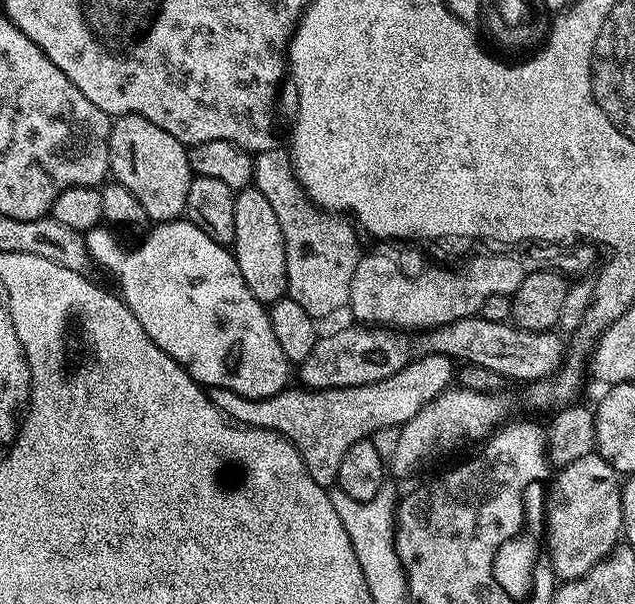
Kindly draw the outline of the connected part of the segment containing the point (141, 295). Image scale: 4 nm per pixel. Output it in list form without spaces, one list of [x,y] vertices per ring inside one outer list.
[[[187,219],[154,224],[147,236],[142,240],[146,241],[138,249],[131,250],[130,253],[108,231],[110,232],[108,228],[98,227],[90,229],[88,233],[84,234],[85,246],[89,252],[90,262],[97,264],[98,261],[117,280],[118,287],[116,286],[116,288],[119,290],[121,300],[124,301],[125,306],[135,315],[135,319],[139,319],[143,331],[147,331],[150,339],[164,353],[171,355],[171,359],[175,359],[175,363],[179,367],[187,370],[198,385],[208,387],[209,389],[223,387],[227,391],[235,391],[235,395],[243,395],[247,399],[263,399],[264,397],[280,393],[282,389],[290,384],[289,370],[291,370],[291,364],[288,357],[283,353],[282,348],[279,347],[278,340],[275,339],[275,332],[272,330],[271,319],[269,318],[266,306],[257,301],[255,295],[251,295],[247,283],[243,283],[243,275],[239,271],[239,263],[233,258],[232,252],[226,246],[215,243],[215,239],[207,239],[207,235],[203,235],[203,231],[199,231],[199,227],[195,227]]]

